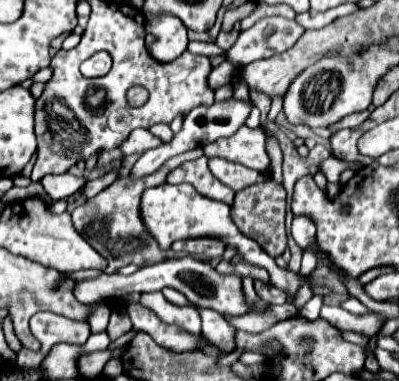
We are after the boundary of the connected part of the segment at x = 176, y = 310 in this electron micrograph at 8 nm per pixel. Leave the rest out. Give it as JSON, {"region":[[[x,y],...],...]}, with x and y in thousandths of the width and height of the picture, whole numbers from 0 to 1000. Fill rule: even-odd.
{"region":[[[378,766],[353,777],[353,798],[383,814],[409,845],[439,850],[474,877],[504,877],[504,835],[484,803],[439,803],[409,782],[404,766]]]}

